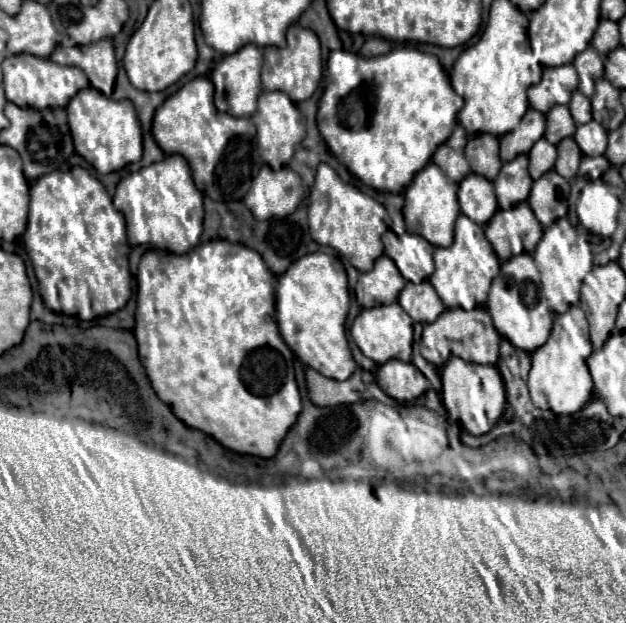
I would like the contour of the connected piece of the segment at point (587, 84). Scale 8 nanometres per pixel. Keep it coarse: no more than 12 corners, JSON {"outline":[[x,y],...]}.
{"outline":[[588,46],[574,62],[578,90],[594,94],[594,84],[604,76],[598,52]]}

